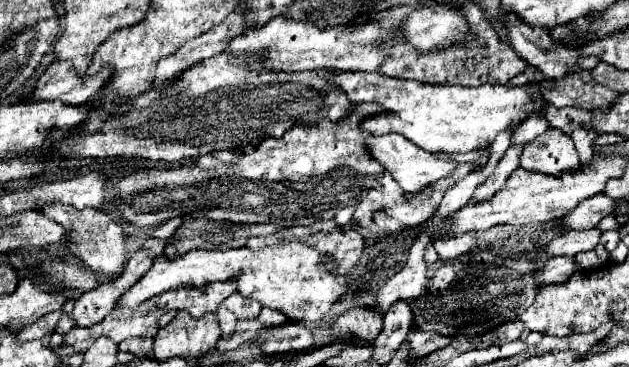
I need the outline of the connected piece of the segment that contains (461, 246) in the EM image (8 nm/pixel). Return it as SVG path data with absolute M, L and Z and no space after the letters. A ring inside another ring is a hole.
M458 233L458 235L448 235L444 239L436 239L434 241L434 249L438 253L440 259L448 261L448 259L454 259L466 251L470 251L472 247L476 245L476 239L472 233Z

